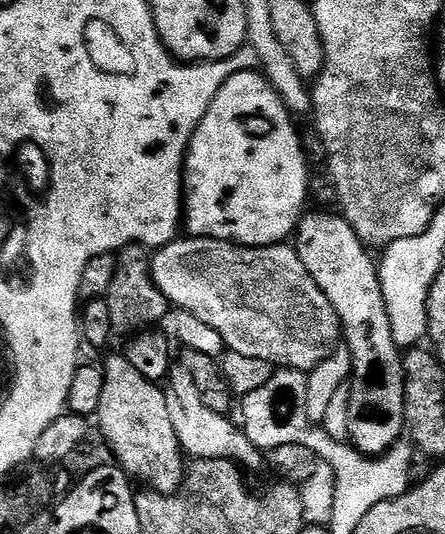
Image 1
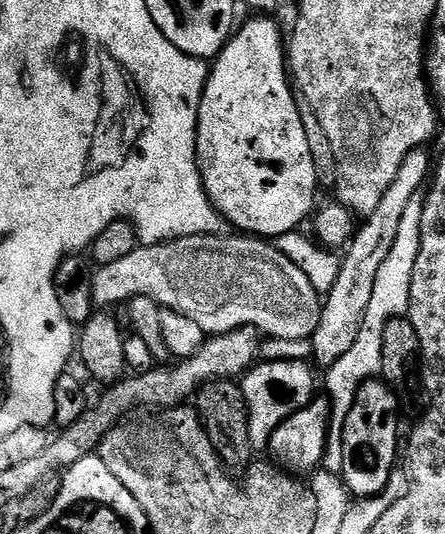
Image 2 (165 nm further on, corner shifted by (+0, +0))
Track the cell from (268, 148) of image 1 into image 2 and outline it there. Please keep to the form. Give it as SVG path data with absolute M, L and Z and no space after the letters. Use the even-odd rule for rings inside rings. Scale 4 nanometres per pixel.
M256 14L251 18L253 20L246 21L244 25L241 23L235 29L234 35L225 44L220 55L215 57L214 63L211 65L208 81L204 87L204 96L200 100L200 113L198 114L198 126L196 127L196 165L200 167L200 177L204 183L206 194L212 199L212 204L221 217L227 223L229 220L236 227L233 229L257 238L275 238L287 232L297 231L301 227L300 223L304 219L307 221L313 215L314 209L317 207L316 192L318 193L318 185L316 171L314 170L314 158L310 156L310 142L306 142L306 130L302 126L298 96L290 83L290 73L286 67L286 44L283 39L280 41L280 28L267 15Z

